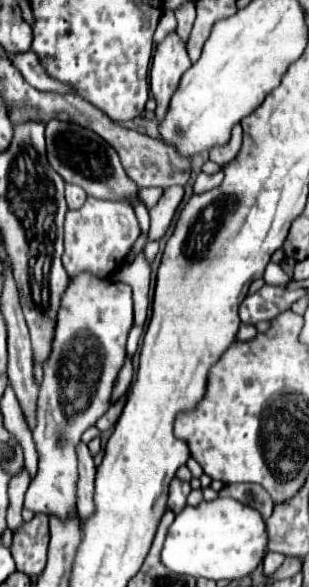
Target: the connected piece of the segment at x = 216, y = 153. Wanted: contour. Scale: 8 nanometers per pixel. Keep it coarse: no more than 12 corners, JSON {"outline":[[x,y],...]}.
{"outline":[[240,124],[232,128],[230,142],[210,150],[218,166],[236,158],[242,144]]}

